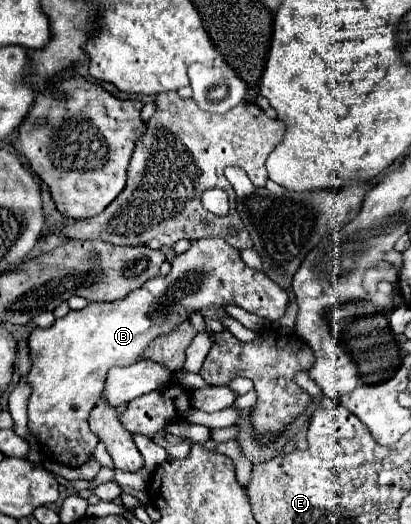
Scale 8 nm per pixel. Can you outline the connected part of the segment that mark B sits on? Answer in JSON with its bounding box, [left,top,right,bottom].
[26,238,288,466]

